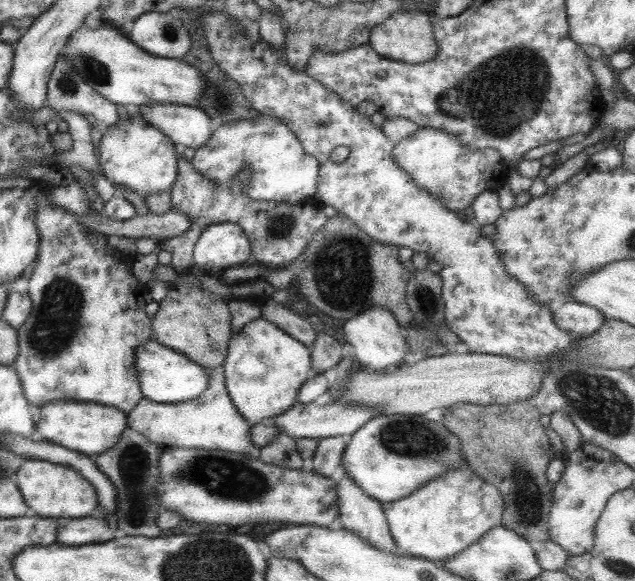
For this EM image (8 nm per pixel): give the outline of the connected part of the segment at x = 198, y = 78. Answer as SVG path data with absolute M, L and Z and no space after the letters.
M101 23L100 26L94 28L82 26L76 29L69 36L69 41L62 47L59 58L69 62L83 81L106 100L132 109L157 104L192 104L192 102L198 102L206 86L198 68L186 64L181 59L162 58L150 54L134 44L121 28L106 23Z

